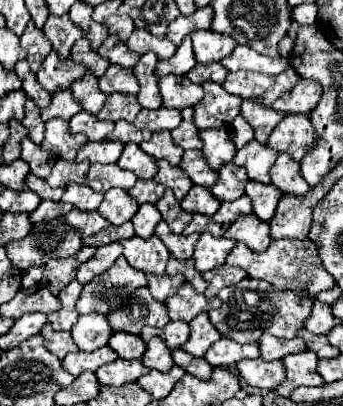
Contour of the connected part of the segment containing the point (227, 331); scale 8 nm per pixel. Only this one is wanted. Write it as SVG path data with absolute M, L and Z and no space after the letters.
M246 277L236 285L220 289L218 297L222 299L222 305L218 309L208 311L208 317L224 337L230 337L238 343L258 341L264 331L268 331L274 337L294 339L296 331L304 327L304 321L310 315L312 305L310 297L296 295L290 291L274 291L272 285L268 285L268 281L252 277Z

